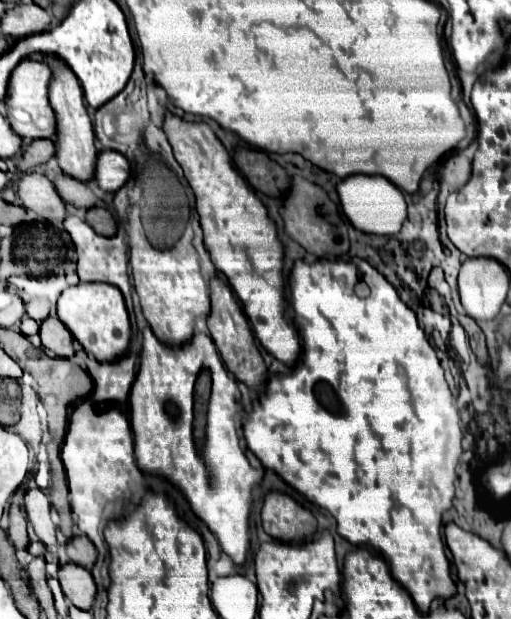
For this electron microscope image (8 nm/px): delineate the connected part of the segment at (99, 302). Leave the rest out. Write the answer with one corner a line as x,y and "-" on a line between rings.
79,283
67,287
57,301
57,315
73,337
91,353
97,361
115,361
127,353
131,323
121,291
109,283

